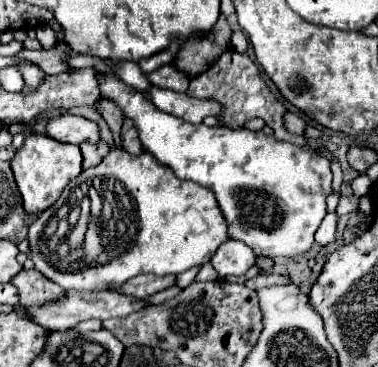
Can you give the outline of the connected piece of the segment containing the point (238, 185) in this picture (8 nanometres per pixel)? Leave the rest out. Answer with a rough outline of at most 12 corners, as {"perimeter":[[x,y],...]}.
{"perimeter":[[104,72],[144,150],[216,194],[256,256],[314,244],[330,162],[188,124]]}

